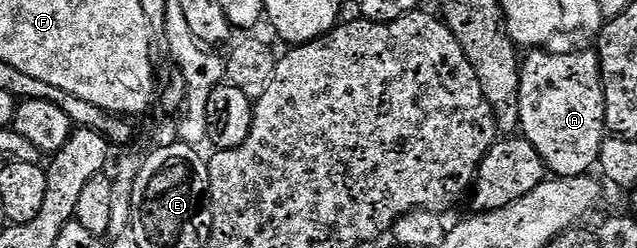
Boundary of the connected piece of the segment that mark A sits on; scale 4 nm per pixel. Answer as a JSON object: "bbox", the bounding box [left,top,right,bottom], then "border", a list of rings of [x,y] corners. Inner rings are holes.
{"bbox":[519,56,606,177],"border":[[[541,56],[537,64],[529,60],[520,65],[521,85],[519,86],[519,132],[539,154],[546,169],[554,177],[583,176],[589,167],[597,164],[601,142],[606,139],[605,93],[599,83],[599,65],[589,56]]]}

